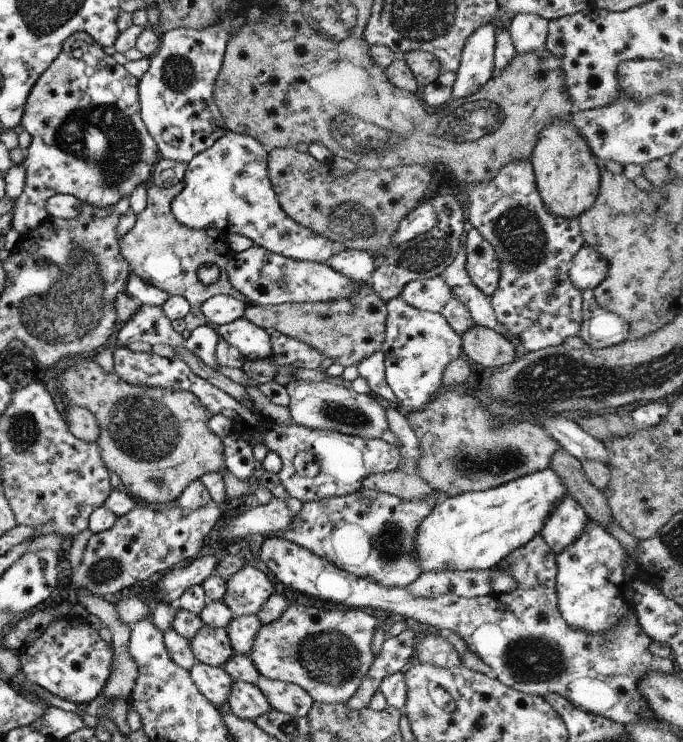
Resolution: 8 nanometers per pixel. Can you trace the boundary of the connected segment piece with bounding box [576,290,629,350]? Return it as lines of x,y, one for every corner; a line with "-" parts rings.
592,290
582,292
583,320
581,322
580,332
577,337
581,337
583,342
592,350
603,349
616,346
628,341
628,323
623,320
619,314
600,308
595,301

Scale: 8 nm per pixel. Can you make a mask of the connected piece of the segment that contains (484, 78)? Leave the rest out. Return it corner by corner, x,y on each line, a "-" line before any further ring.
493,20
480,25
466,38
452,85
452,98
476,94
491,78
494,68
496,26

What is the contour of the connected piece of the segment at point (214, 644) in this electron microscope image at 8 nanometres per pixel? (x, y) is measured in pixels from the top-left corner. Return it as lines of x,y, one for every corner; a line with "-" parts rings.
203,625
189,642
196,661
211,667
221,667
235,654
225,629
213,629

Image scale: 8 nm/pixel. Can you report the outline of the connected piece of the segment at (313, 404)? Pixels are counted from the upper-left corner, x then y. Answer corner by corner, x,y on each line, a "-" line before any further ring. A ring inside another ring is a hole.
294,380
285,386
289,395
287,408
292,425
308,430
334,431
363,439
380,439
388,430
386,410
373,396
357,394
346,384

